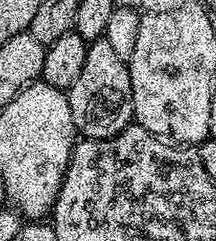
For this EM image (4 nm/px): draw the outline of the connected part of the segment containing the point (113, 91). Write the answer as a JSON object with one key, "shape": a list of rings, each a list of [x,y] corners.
{"shape":[[[103,38],[89,43],[86,50],[86,63],[83,64],[78,79],[74,81],[74,86],[70,86],[66,91],[70,102],[70,114],[74,118],[74,126],[81,137],[90,140],[110,138],[111,136],[117,136],[122,129],[133,123],[132,87],[130,86],[128,62],[118,58],[118,53],[110,47],[110,42],[106,42]]]}

